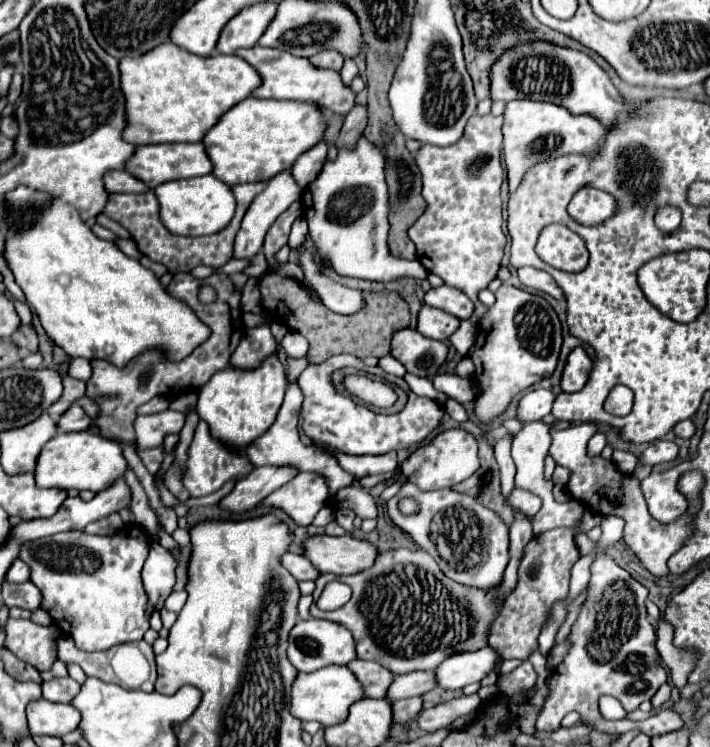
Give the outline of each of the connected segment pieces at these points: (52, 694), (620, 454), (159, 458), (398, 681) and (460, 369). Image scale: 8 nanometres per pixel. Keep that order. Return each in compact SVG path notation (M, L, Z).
M56 678L50 682L42 682L42 696L52 702L70 702L80 690L80 684L72 678Z
M614 450L612 462L614 462L614 466L616 466L620 472L630 474L630 472L634 470L634 466L636 466L636 456L630 454L630 452L626 452L626 450Z
M162 448L144 450L144 452L138 452L138 456L142 458L142 462L144 462L146 470L148 470L148 472L152 472L152 474L156 474L156 472L160 470L162 462L164 462L164 452L162 452Z
M408 672L402 676L394 676L394 682L390 684L390 690L386 692L388 702L420 696L436 686L434 672Z
M462 356L462 358L458 360L458 364L456 364L456 374L462 376L462 378L470 378L472 372L474 372L474 364L472 364L472 360L470 360L468 356Z

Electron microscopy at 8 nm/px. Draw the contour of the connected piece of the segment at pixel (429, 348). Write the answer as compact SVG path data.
M406 328L394 334L390 354L400 360L408 372L432 378L446 360L448 346L444 342L424 338L416 330Z

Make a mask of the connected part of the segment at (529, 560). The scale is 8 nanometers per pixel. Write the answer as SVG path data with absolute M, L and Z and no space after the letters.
M586 508L578 530L566 530L566 528L548 530L546 534L542 534L542 540L532 540L530 548L524 550L522 562L518 566L518 582L516 582L514 590L508 594L500 616L494 620L494 624L490 628L488 644L502 658L526 660L530 656L530 652L536 650L538 634L550 612L550 606L568 594L570 570L572 570L574 562L580 558L578 548L574 544L574 536L578 532L588 532L590 528L598 526L600 520L602 520L602 516L598 512Z

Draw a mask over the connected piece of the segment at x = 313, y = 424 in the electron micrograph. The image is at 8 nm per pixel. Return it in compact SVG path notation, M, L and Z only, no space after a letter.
M340 354L340 356L328 358L326 362L322 362L318 366L308 366L298 378L298 386L302 388L302 394L304 394L304 404L302 404L302 412L300 412L302 430L312 442L322 442L322 446L330 446L332 450L342 450L342 454L354 454L354 456L388 454L388 452L398 452L404 448L420 446L434 430L438 430L442 426L444 408L438 402L434 402L430 398L416 396L410 390L410 386L404 382L404 378L386 374L378 366L372 368L374 376L378 376L386 382L394 382L396 386L400 386L408 394L408 402L398 414L390 414L390 416L376 414L368 406L356 404L352 398L338 394L332 384L332 372L336 372L344 366L354 366L356 370L370 374L370 366L364 366L360 358L350 356L350 354Z

